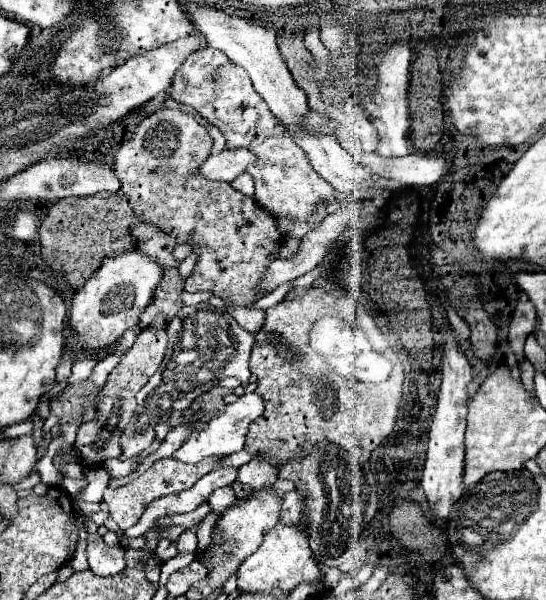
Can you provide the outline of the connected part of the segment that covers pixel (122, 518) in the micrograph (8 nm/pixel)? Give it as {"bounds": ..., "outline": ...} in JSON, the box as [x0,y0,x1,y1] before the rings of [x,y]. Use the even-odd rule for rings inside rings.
{"bounds":[106,458,220,530],"outline":[[[208,458],[208,462],[198,462],[194,466],[190,464],[180,464],[180,462],[172,462],[168,460],[158,460],[152,464],[152,468],[148,468],[148,472],[144,472],[142,476],[138,476],[134,482],[120,486],[120,488],[108,488],[106,490],[106,504],[110,508],[110,516],[112,520],[122,528],[128,530],[130,526],[134,526],[138,522],[138,518],[142,516],[146,504],[150,504],[152,500],[166,496],[166,494],[178,494],[182,490],[192,488],[204,474],[208,474],[216,464],[220,462],[220,458]]]}

